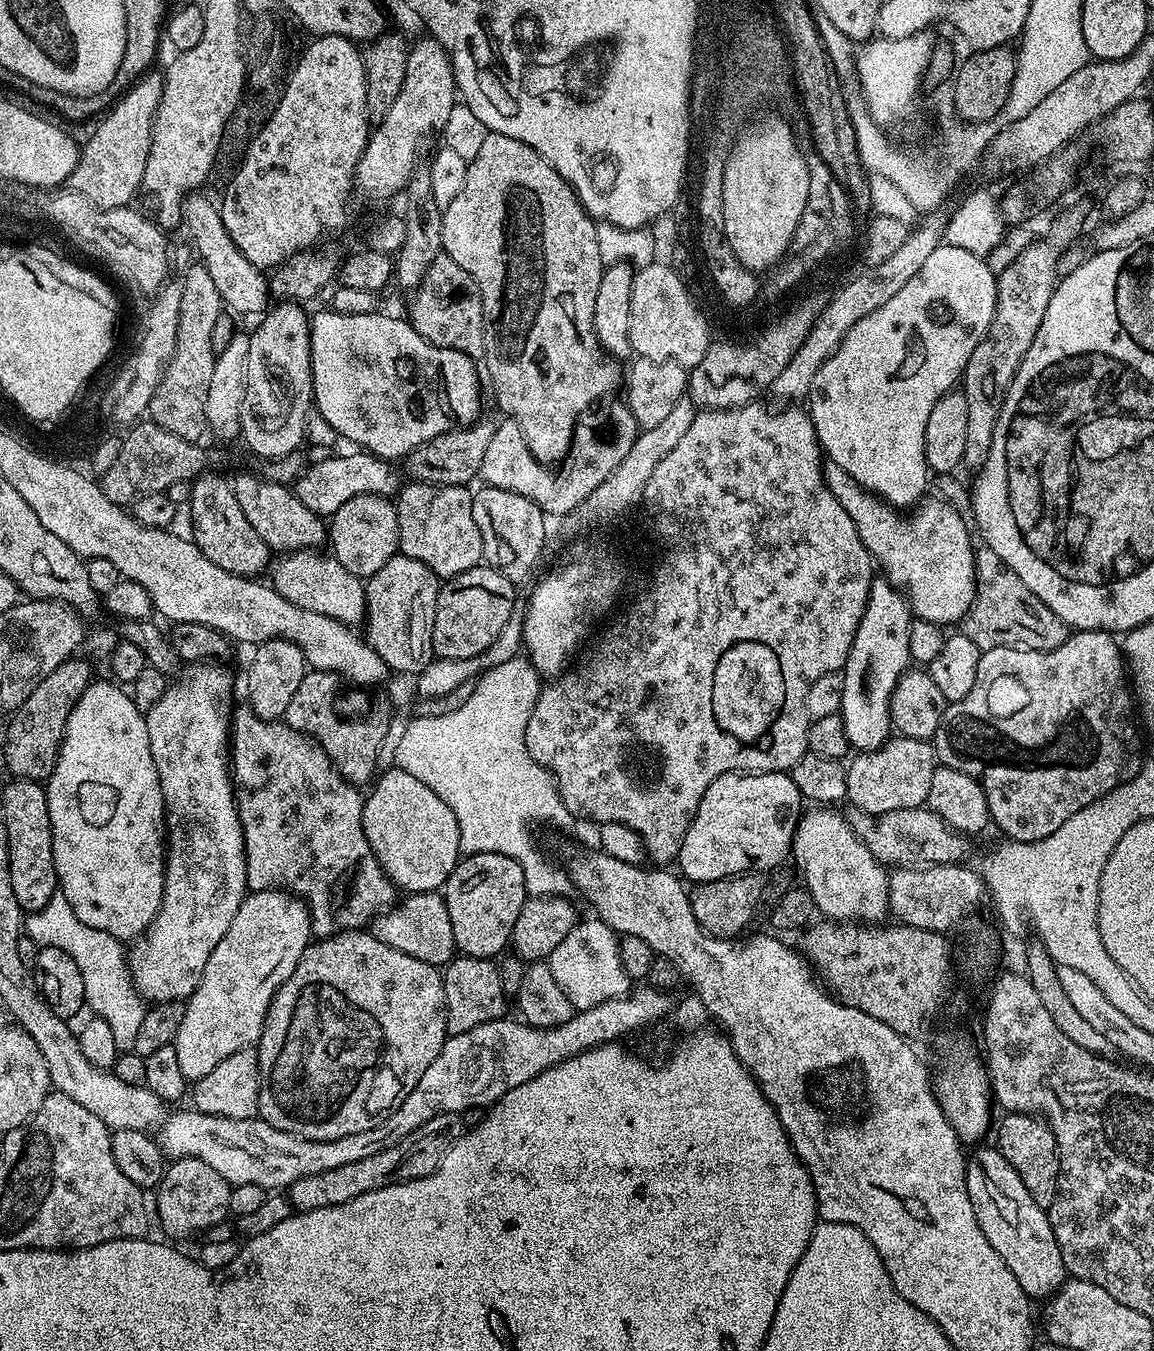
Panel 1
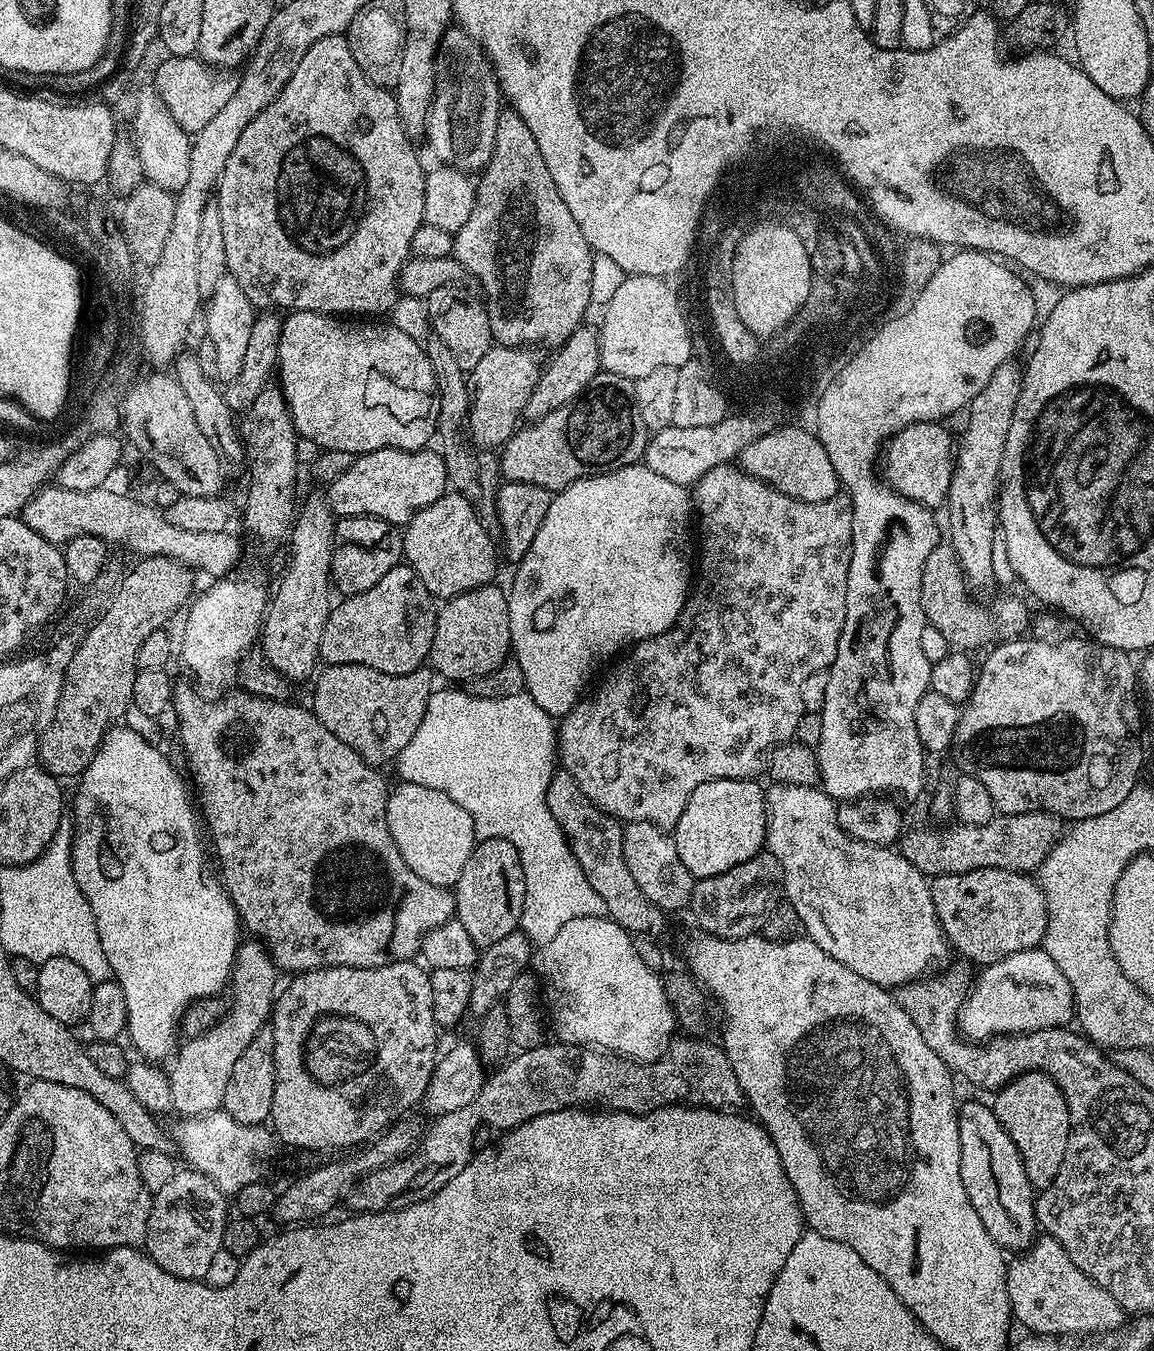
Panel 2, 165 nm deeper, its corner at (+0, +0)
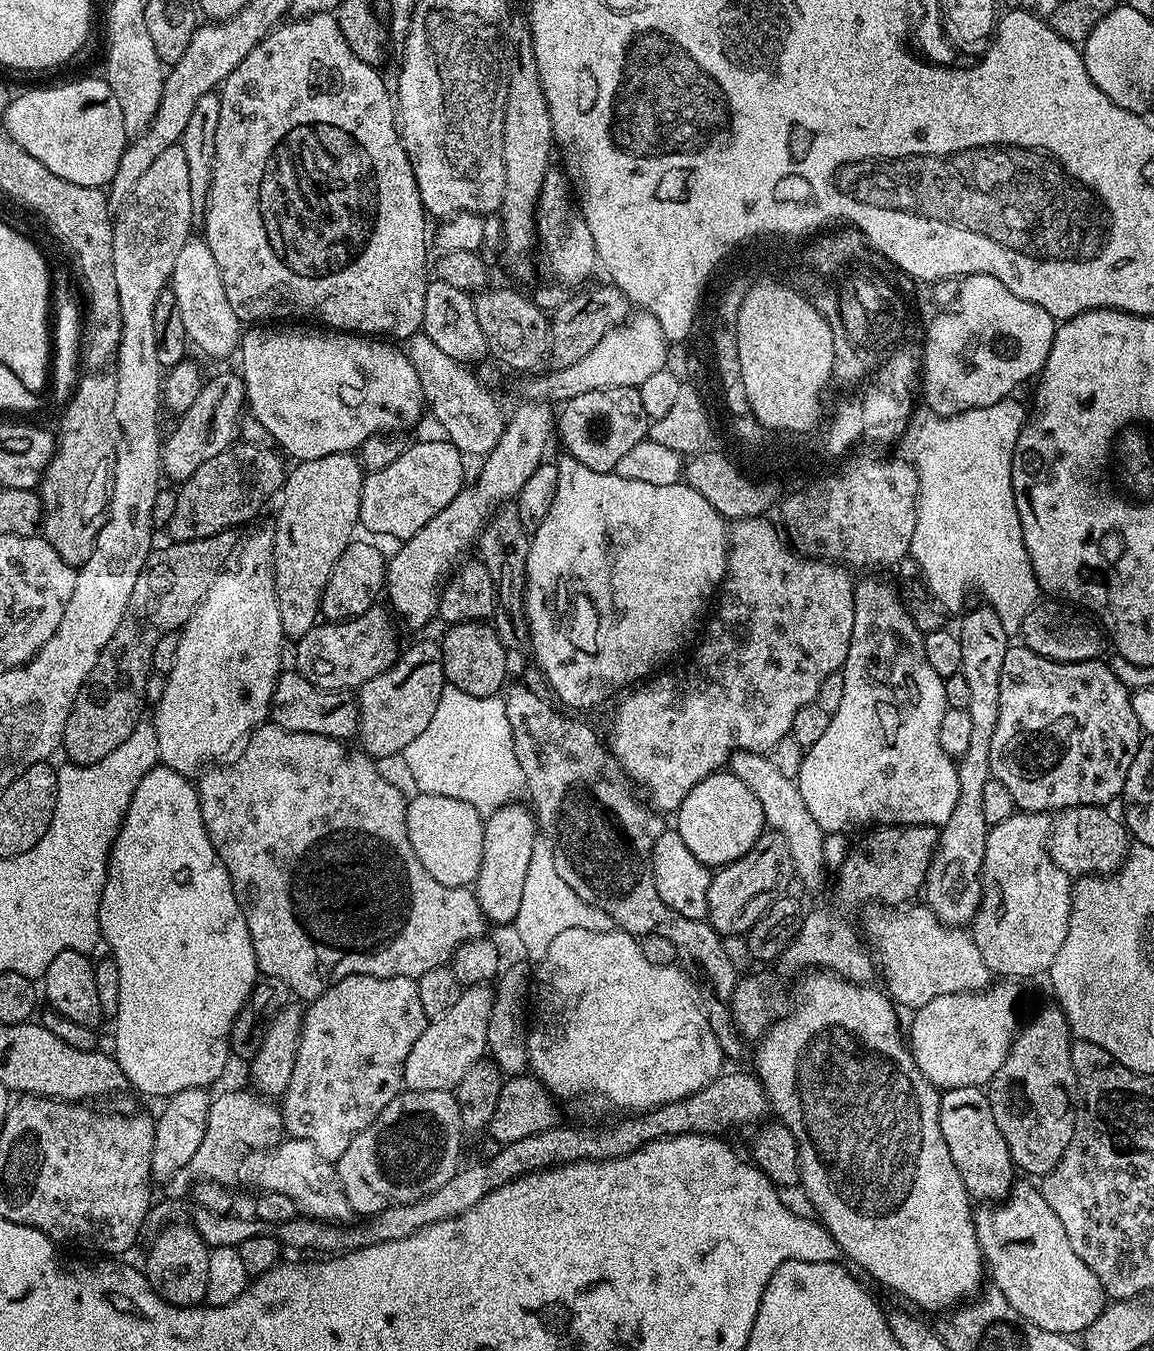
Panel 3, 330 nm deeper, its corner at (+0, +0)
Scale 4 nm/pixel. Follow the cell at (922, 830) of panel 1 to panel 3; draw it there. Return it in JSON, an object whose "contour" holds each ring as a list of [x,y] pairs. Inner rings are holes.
{"contour":[[[1081,804],[1065,808],[1052,821],[1052,832],[1048,836],[1048,853],[1056,865],[1067,876],[1106,876],[1115,873],[1130,847],[1130,833],[1119,819],[1116,820],[1100,806]]]}

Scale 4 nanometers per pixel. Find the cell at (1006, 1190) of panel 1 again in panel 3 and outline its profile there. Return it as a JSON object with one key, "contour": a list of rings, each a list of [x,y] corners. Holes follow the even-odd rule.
{"contour":[[[962,1086],[949,1088],[940,1092],[940,1125],[942,1138],[946,1138],[946,1146],[950,1150],[950,1158],[954,1158],[954,1166],[958,1166],[958,1174],[966,1186],[969,1197],[976,1202],[999,1202],[1012,1191],[1014,1165],[1008,1153],[1006,1138],[1002,1138],[1002,1130],[998,1130],[998,1122],[994,1122],[994,1110],[990,1110],[988,1093],[983,1087]]]}

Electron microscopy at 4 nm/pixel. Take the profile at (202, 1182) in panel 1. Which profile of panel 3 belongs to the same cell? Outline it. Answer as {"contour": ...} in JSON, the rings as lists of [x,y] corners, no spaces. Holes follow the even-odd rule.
{"contour":[[[174,1222],[153,1237],[144,1265],[151,1288],[168,1304],[197,1307],[205,1299],[210,1249],[191,1225]]]}

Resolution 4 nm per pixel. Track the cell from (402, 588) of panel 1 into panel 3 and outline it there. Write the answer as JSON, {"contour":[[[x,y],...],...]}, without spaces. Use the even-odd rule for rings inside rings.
{"contour":[[[373,606],[370,610],[366,610],[366,614],[362,614],[358,618],[317,623],[315,628],[311,628],[305,636],[299,637],[295,641],[295,671],[300,672],[319,688],[336,692],[358,690],[366,682],[370,682],[370,678],[390,670],[390,666],[396,663],[401,655],[402,643],[400,644],[399,638],[396,637],[396,628],[398,629],[397,621],[390,615],[389,609],[384,606]]]}

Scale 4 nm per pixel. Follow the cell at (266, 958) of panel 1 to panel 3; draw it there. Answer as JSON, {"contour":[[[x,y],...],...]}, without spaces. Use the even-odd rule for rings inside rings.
{"contour":[[[187,1088],[163,1101],[164,1109],[155,1117],[154,1154],[152,1155],[152,1178],[156,1182],[167,1182],[174,1174],[185,1171],[188,1163],[199,1157],[210,1131],[208,1111],[213,1111],[214,1100],[202,1088]]]}

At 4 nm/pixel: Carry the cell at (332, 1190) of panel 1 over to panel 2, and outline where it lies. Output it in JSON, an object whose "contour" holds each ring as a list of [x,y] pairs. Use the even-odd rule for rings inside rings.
{"contour":[[[708,1038],[683,1039],[673,1039],[665,1047],[664,1055],[651,1062],[629,1060],[627,1056],[617,1056],[586,1044],[545,1042],[536,1048],[517,1051],[493,1071],[496,1072],[493,1076],[491,1073],[485,1079],[474,1102],[458,1110],[439,1113],[429,1128],[427,1125],[415,1150],[393,1164],[364,1173],[349,1190],[346,1204],[356,1214],[382,1212],[423,1172],[431,1168],[441,1168],[444,1174],[460,1172],[472,1161],[472,1143],[483,1124],[488,1128],[511,1130],[540,1114],[585,1106],[644,1116],[672,1104],[717,1110],[732,1110],[737,1107],[735,1104],[743,1105],[744,1091],[738,1086],[738,1074],[734,1074],[734,1066],[730,1066],[723,1047],[719,1043],[711,1044]]]}

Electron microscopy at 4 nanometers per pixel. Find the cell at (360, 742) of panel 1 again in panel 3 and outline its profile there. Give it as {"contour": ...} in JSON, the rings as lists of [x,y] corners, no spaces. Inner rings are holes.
{"contour":[[[434,639],[420,640],[403,649],[402,655],[396,663],[390,666],[382,674],[370,678],[358,689],[358,707],[360,709],[360,726],[358,729],[358,740],[361,740],[363,751],[367,755],[383,762],[387,756],[399,757],[426,730],[430,718],[434,718],[434,710],[438,707],[438,698],[442,698],[442,690],[446,687],[444,678],[444,663],[442,662],[442,650],[439,643]]]}

